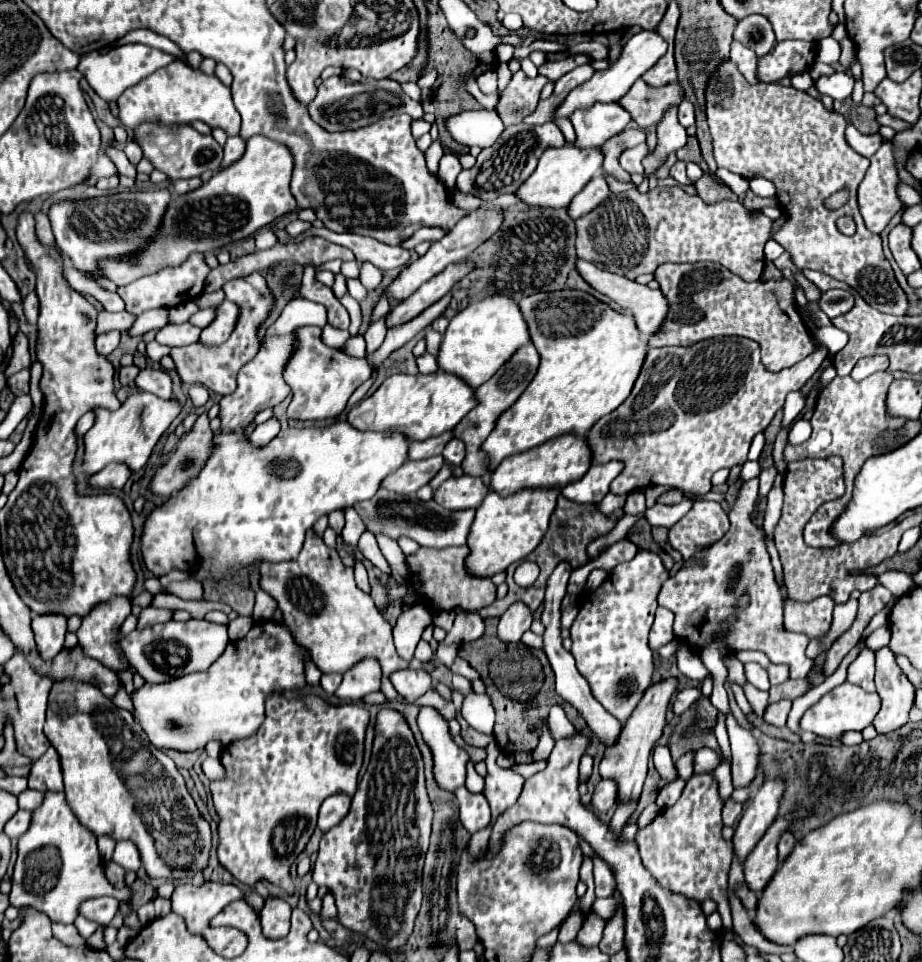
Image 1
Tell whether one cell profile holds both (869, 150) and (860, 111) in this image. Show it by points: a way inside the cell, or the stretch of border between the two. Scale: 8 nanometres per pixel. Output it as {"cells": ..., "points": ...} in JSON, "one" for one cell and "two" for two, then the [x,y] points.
{"cells":"two","points":[[848,123],[851,123],[853,126],[855,126],[855,128],[859,132],[861,132],[861,134],[869,135],[878,133]]}

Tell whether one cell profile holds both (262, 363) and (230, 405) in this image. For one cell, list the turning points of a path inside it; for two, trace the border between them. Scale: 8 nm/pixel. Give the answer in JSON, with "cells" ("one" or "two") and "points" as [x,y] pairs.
{"cells":"one","points":[[249,397]]}

